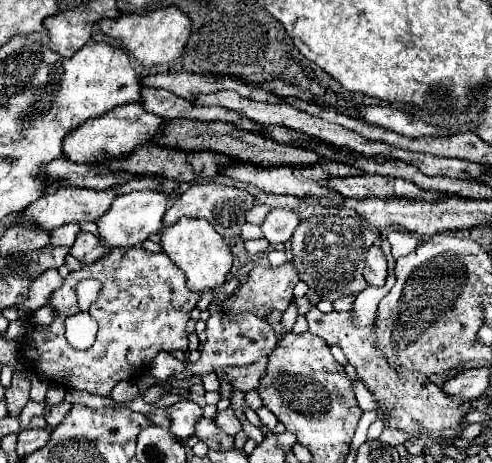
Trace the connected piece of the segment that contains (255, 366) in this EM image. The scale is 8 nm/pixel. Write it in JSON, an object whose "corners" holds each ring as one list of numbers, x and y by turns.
{"corners":[[262,358,242,368,228,368,224,372,226,372,226,380,234,384,234,388,238,388,240,392,248,392,258,388,262,376,266,374,266,366,268,366,268,358]]}

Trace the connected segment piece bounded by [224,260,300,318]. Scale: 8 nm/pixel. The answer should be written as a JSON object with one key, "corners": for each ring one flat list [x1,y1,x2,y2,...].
{"corners":[[294,262,272,268,272,266,256,266,244,284,240,284,234,294,224,302,224,308,230,312,254,312,264,318,268,310,286,310,292,300,292,290,298,284,298,270]]}

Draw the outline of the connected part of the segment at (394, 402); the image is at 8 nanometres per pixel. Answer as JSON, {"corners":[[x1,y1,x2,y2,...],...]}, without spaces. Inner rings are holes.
{"corners":[[312,308,306,314,306,320,312,334,318,334,328,346,338,344,342,348,348,362,356,368,358,380,362,380,368,392,374,396,378,410,386,414,386,428,408,432,410,442,418,440,416,432,420,432,420,438,424,438,432,430,444,430,444,428,460,430,460,422,466,416,466,406,470,408,470,404,458,400,458,396,446,394,438,384,434,384,432,380,428,380,428,376,420,372,402,372,392,368,384,356,378,356,374,326,362,326,362,328,356,326,352,312,324,314,318,308]]}

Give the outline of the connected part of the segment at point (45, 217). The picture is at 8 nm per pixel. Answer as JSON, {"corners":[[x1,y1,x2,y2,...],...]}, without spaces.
{"corners":[[58,188,50,196,38,198,22,216,32,218,40,228,52,232,62,224,98,220,110,208,116,198,116,188,110,190,86,190,86,188]]}

